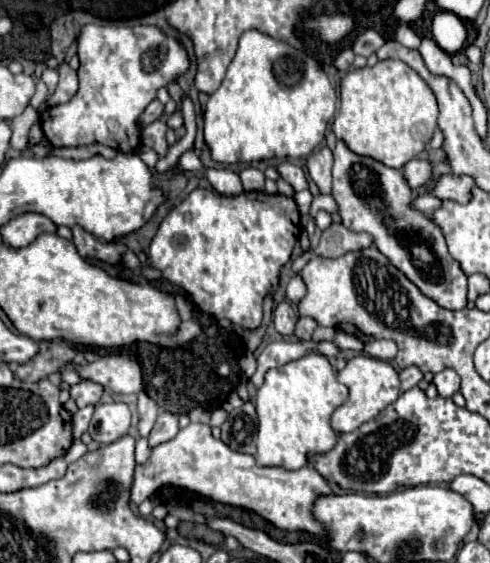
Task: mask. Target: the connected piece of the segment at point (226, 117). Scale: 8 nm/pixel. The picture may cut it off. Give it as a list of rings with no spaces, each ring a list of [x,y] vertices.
[[[264,32],[242,34],[220,88],[204,108],[204,142],[220,164],[308,156],[322,140],[336,112],[336,90],[308,52],[274,40]]]

